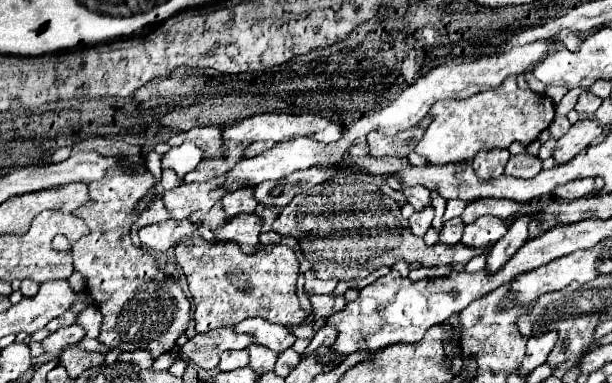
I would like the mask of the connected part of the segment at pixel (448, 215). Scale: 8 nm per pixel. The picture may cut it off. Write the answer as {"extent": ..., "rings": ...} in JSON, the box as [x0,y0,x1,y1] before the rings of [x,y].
{"extent":[444,201,466,221],"rings":[[[448,201],[448,203],[446,203],[446,211],[444,211],[444,221],[462,215],[464,207],[466,207],[466,203],[462,203],[462,201]]]}

